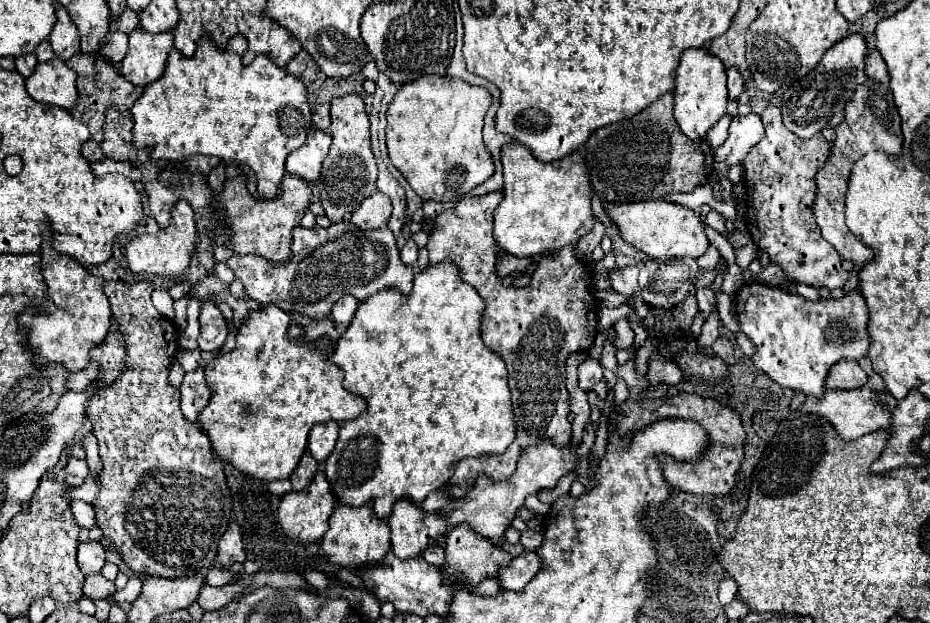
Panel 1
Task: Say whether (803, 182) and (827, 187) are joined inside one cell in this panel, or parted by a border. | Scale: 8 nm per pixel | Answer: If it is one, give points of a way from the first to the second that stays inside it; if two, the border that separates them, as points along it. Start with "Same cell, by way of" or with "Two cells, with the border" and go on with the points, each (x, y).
Two cells, with the border (831, 144), (827, 160), (818, 170), (815, 177), (818, 191), (812, 206), (816, 224), (822, 232), (822, 238), (829, 242), (843, 259)

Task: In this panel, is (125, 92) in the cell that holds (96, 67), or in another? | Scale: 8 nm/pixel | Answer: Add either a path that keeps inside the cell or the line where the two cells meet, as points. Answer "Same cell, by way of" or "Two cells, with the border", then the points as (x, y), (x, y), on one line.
Same cell, by way of (125, 90)

